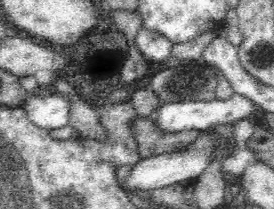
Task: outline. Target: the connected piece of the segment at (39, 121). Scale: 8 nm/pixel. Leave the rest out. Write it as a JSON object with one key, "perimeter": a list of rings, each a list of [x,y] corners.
{"perimeter":[[[53,90],[29,97],[23,107],[27,111],[28,121],[47,133],[70,124],[70,102],[65,95]]]}

